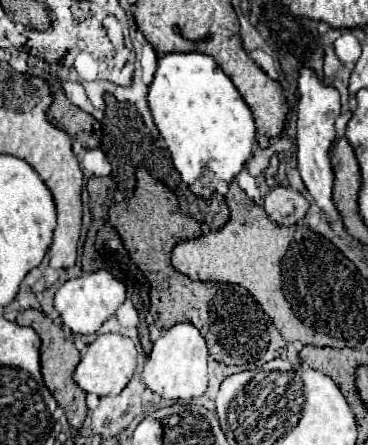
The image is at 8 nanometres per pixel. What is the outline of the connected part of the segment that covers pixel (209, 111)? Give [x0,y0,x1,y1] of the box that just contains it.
[148,52,256,198]

